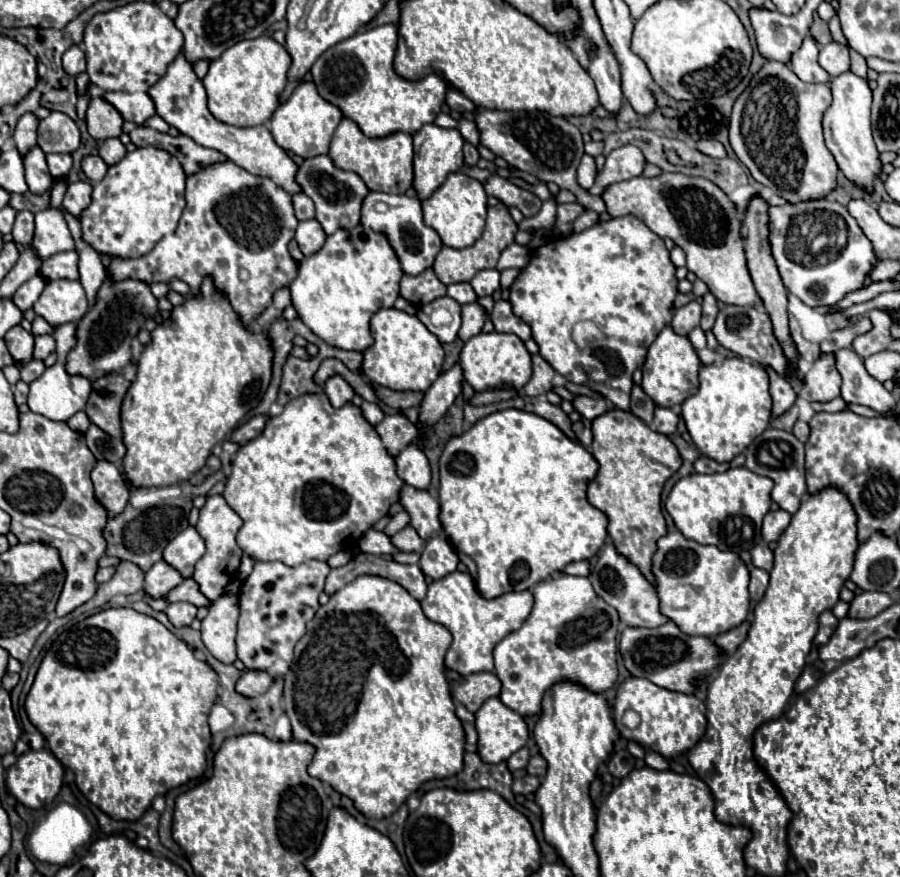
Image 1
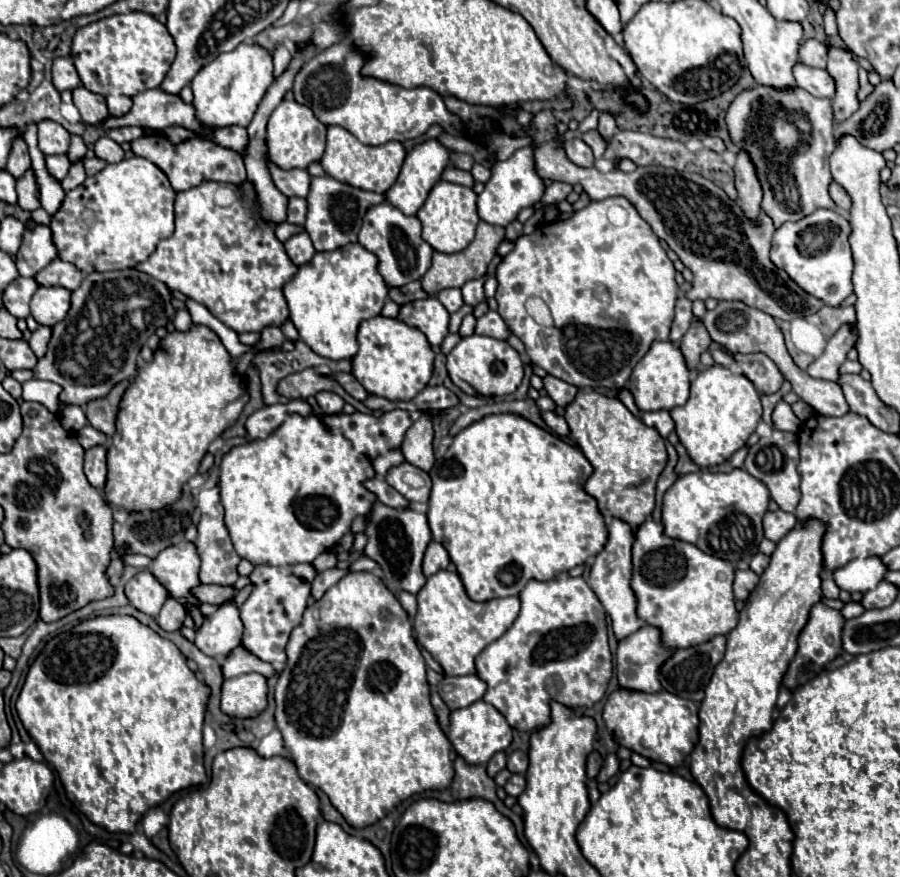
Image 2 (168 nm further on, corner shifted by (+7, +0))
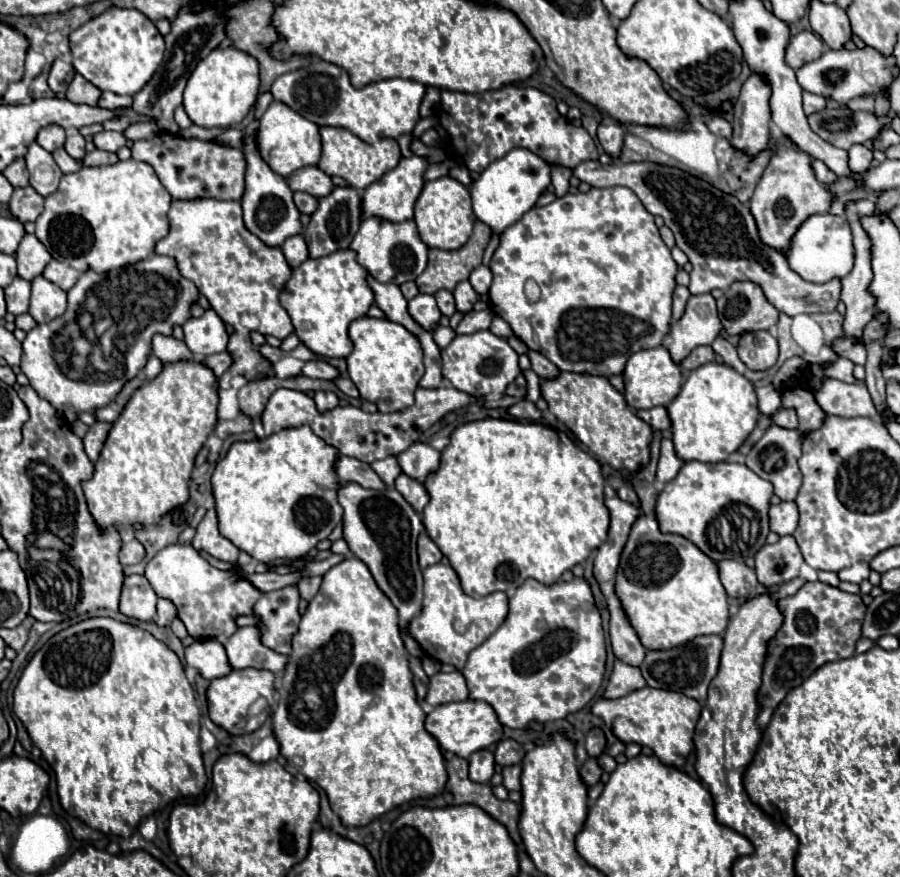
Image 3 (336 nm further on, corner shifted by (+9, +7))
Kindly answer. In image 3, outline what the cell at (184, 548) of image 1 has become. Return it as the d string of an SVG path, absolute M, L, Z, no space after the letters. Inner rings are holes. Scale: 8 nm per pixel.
M168 545L162 551L158 551L146 565L146 579L150 581L150 585L154 587L154 591L158 593L158 597L170 599L176 607L178 607L178 617L184 621L188 633L198 641L198 639L212 639L218 643L224 643L234 631L236 631L236 623L232 621L232 617L236 617L236 613L244 613L250 615L252 613L252 605L260 599L260 591L252 589L252 585L248 585L248 581L236 581L236 573L234 571L220 571L216 567L212 567L192 545Z

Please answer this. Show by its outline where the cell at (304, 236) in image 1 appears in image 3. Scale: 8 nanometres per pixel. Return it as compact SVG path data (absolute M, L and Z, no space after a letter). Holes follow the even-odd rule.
M302 235L288 237L282 245L282 251L284 251L284 257L292 269L296 269L302 261L308 259L308 247L306 247L306 241Z

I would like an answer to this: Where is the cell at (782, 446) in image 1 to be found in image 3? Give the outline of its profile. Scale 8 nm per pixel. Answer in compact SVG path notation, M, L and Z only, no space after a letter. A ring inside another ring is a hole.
M770 425L764 437L746 455L746 467L752 469L762 479L770 481L774 485L774 495L778 495L782 501L794 501L802 485L802 475L798 469L798 459L802 455L800 445L802 445L802 433L798 429L784 429L778 425Z

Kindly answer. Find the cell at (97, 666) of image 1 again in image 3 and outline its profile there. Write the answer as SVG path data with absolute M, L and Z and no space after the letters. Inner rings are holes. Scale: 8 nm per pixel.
M92 617L92 619L80 621L76 625L70 625L64 631L56 633L50 641L46 641L36 651L36 655L28 661L26 669L22 671L22 677L14 689L14 707L12 709L20 717L24 727L28 729L32 743L42 751L44 759L52 765L52 769L56 773L56 781L58 781L60 805L74 817L82 819L86 825L100 829L108 835L130 837L138 829L138 823L144 817L166 807L176 797L196 797L198 793L202 793L202 789L208 781L204 765L202 765L202 751L200 751L200 711L196 705L194 689L184 673L184 667L182 667L178 655L166 643L158 641L148 631L144 631L132 623L122 623L122 621L116 621L110 617Z

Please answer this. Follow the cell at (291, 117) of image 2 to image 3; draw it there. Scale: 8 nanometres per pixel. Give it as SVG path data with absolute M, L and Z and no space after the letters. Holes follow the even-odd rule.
M272 101L266 113L260 119L258 127L258 149L264 157L264 161L284 179L294 173L296 169L302 169L306 165L316 165L320 159L320 133L318 125L296 113L292 107Z

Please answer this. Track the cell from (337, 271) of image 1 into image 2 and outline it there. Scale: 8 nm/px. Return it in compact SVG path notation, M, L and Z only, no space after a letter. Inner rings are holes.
M348 244L332 252L318 252L308 264L300 266L296 276L284 286L290 320L300 338L318 356L350 360L358 352L358 324L378 316L388 298L388 288L376 266L378 258L372 252L364 250L360 244Z

